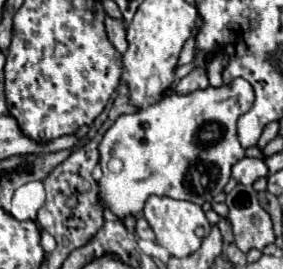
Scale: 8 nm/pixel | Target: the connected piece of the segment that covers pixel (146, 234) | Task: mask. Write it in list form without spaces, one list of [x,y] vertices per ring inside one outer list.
[[[140,217],[138,223],[136,223],[136,235],[138,235],[140,239],[148,239],[148,241],[154,241],[154,239],[156,239],[156,237],[154,237],[154,231],[150,229],[150,225],[146,223],[144,217]]]

